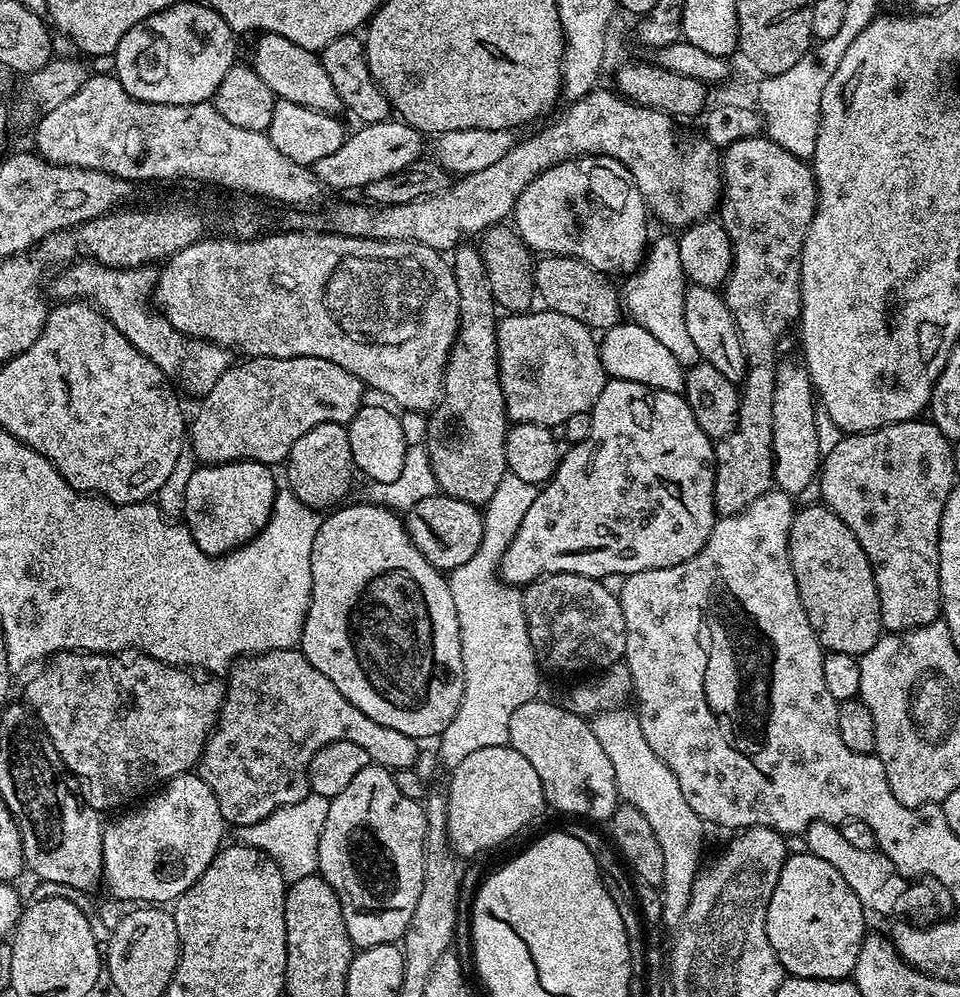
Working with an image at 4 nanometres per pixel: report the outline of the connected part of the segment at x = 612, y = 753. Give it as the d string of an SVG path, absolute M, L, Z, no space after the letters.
M617 706L606 712L599 712L591 717L594 738L606 750L610 762L614 766L616 788L620 792L620 800L635 806L650 822L654 835L658 838L658 846L662 846L662 858L665 862L662 873L662 893L664 905L660 908L660 916L669 930L680 927L686 914L686 905L690 902L692 887L701 871L700 847L704 844L705 821L700 819L694 810L690 810L690 802L682 798L682 786L678 786L678 778L674 778L674 770L650 750L646 737L642 734L640 717L627 707Z

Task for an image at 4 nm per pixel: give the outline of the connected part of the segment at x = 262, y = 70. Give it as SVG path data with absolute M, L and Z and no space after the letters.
M261 32L255 40L250 67L258 74L258 78L262 78L262 82L266 82L266 86L270 86L277 98L298 102L298 106L313 108L319 112L336 114L341 111L338 90L334 90L334 82L330 82L330 76L326 74L317 53L306 50L295 42L290 42L290 38L282 38L273 32Z

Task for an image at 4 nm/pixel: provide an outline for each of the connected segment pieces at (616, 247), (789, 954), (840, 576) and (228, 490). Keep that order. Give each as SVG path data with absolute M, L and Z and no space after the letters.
M578 156L547 168L522 190L516 203L514 228L533 253L573 256L605 274L631 274L641 265L650 244L650 213L626 166L609 156Z
M807 850L793 851L778 874L778 886L770 894L770 906L766 906L766 938L774 946L774 954L788 976L801 976L811 980L847 980L858 962L858 950L866 935L864 929L866 909L858 902L858 894L846 886L846 878L830 866L830 862L818 858Z
M815 502L809 508L795 513L790 526L788 553L794 570L794 578L798 582L798 594L802 598L802 606L806 610L806 618L810 618L810 626L818 638L821 648L838 654L850 654L862 657L875 646L882 635L880 622L880 603L878 602L878 586L874 582L874 570L868 561L866 550L858 546L858 538L823 502Z
M239 460L233 464L197 466L194 474L190 474L182 520L203 552L211 556L225 556L264 529L278 491L272 472L267 464Z

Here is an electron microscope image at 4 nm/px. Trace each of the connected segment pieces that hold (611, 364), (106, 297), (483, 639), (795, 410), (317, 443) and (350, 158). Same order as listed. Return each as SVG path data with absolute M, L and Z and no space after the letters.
M624 320L607 329L599 339L600 357L609 377L649 385L652 389L683 393L685 367L646 328L632 320Z
M84 258L67 265L52 284L56 291L55 299L60 302L76 302L84 297L94 302L143 356L149 356L154 366L164 371L169 381L177 385L180 383L195 398L210 394L210 390L214 390L214 382L218 382L218 378L222 378L222 374L233 363L233 353L219 344L210 343L209 340L195 340L193 336L184 336L159 311L151 312L148 309L148 300L150 304L158 279L155 267L117 270L100 263L104 262Z
M506 475L498 482L498 490L494 490L494 498L483 505L484 530L482 546L478 546L474 558L466 562L466 566L458 566L447 573L450 586L450 598L454 598L454 610L458 614L460 641L462 642L462 666L464 667L464 693L462 702L446 730L440 733L440 760L448 770L458 766L462 758L474 754L474 750L486 750L486 746L502 746L508 744L510 738L510 717L514 710L526 702L537 699L540 688L541 669L538 667L536 651L532 648L528 623L524 613L524 602L519 587L505 584L498 575L500 563L510 546L512 539L518 534L518 526L522 526L522 518L526 518L526 510L534 503L538 488L530 482L522 482L522 478Z
M792 360L777 363L776 365L776 390L774 392L774 402L772 403L772 479L775 487L779 491L784 492L787 496L796 498L799 497L799 492L804 492L808 487L813 487L814 481L817 479L818 473L822 467L822 453L818 446L818 426L816 425L816 414L818 411L818 396L812 386L812 379L808 377L808 370L804 367L803 363Z
M323 424L314 426L314 430L306 430L306 434L302 434L298 442L294 442L286 467L288 467L286 487L297 498L303 500L309 508L335 509L345 499L343 496L352 488L354 465L347 427L342 424Z
M399 118L365 124L357 129L353 136L351 133L344 139L342 146L338 146L334 154L329 154L327 158L318 158L318 162L310 165L317 182L325 189L333 188L336 192L352 192L355 188L367 190L370 182L378 182L378 178L404 172L425 155L425 137L417 128L411 128Z

